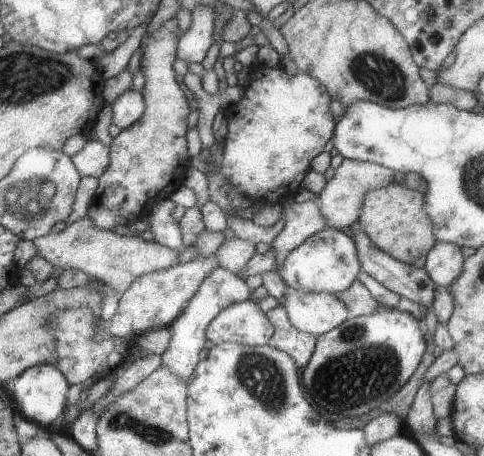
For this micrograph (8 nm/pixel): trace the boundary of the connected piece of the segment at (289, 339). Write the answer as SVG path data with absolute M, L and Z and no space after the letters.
M282 305L270 310L268 317L276 327L269 344L278 350L286 351L298 366L308 365L316 352L317 337L298 330Z

